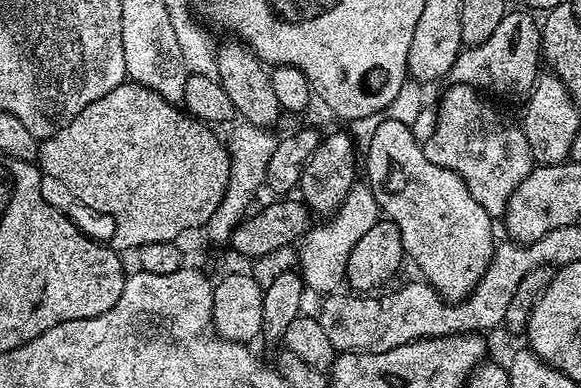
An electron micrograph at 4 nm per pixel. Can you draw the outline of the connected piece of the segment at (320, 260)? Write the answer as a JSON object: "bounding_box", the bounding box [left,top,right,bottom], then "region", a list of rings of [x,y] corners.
{"bounding_box":[297,185,381,295],"region":[[[368,185],[364,189],[351,187],[346,201],[326,223],[319,227],[312,226],[303,236],[297,249],[297,265],[304,286],[321,293],[320,295],[338,292],[347,273],[347,257],[352,252],[357,241],[361,241],[365,233],[373,229],[373,225],[381,218],[380,207]]]}

